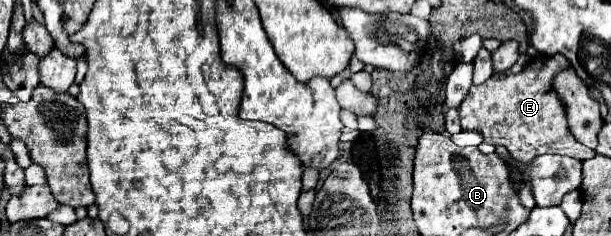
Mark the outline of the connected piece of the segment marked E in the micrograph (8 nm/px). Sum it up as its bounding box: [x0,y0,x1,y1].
[459,54,595,166]

